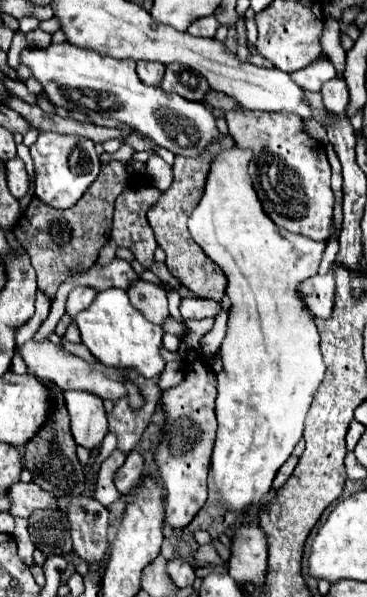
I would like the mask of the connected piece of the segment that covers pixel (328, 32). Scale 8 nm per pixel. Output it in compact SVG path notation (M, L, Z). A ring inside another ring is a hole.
M327 17L325 25L323 25L323 33L321 33L321 49L329 55L329 59L333 61L333 65L337 69L341 69L341 75L343 75L343 69L345 69L345 51L343 51L341 43L339 43L339 37L341 37L339 21L333 19L333 17Z

